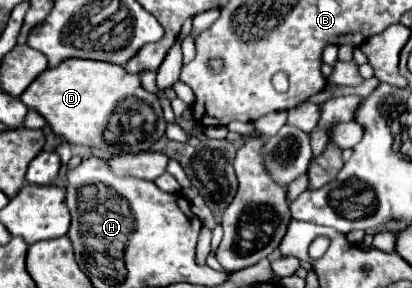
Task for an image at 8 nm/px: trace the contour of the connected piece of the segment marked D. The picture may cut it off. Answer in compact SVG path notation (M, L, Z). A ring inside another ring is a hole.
M68 58L56 68L44 70L20 100L40 112L66 142L90 146L108 152L108 156L122 154L124 146L130 152L148 152L166 130L158 96L142 88L140 76L128 74L122 66L110 62Z

